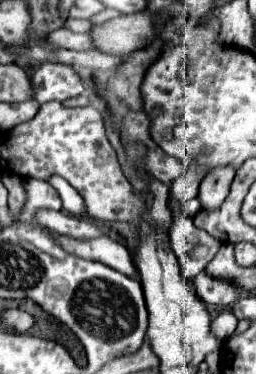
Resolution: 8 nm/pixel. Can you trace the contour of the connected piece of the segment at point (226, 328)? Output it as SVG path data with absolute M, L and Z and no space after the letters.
M223 306L217 312L217 316L211 320L211 332L221 342L225 342L233 334L235 328L237 328L237 318L233 316L233 312L231 312L229 306Z

